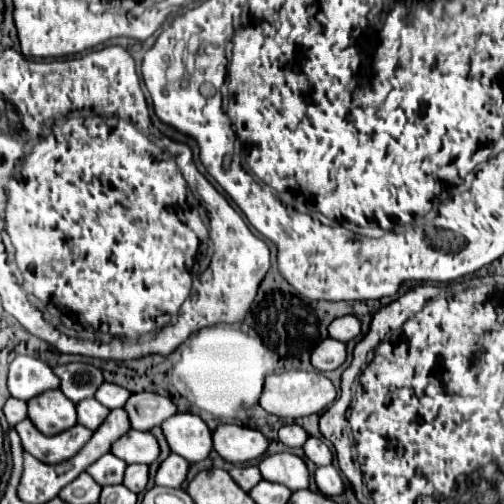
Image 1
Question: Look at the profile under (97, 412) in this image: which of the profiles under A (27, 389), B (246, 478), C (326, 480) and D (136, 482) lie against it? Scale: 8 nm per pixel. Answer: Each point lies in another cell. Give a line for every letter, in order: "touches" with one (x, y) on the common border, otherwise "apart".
A: apart
B: apart
C: apart
D: apart

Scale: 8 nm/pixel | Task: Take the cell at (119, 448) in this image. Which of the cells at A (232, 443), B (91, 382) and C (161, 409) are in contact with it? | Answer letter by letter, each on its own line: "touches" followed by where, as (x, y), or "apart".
A: apart
B: apart
C: touches (140, 430)

